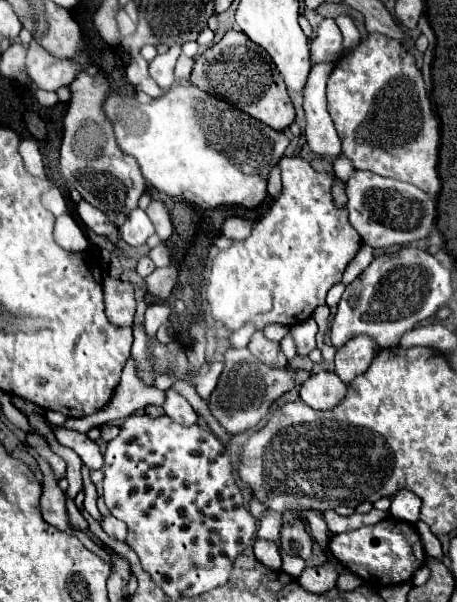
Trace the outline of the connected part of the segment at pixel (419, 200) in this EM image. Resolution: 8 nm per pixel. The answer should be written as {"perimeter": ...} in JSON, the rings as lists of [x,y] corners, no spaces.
{"perimeter":[[[354,172],[354,178],[348,180],[348,210],[350,210],[350,224],[362,234],[364,244],[372,248],[386,248],[386,246],[404,246],[414,240],[428,238],[432,228],[436,226],[438,208],[436,200],[422,192],[420,188],[394,180],[382,178],[372,172]]]}

